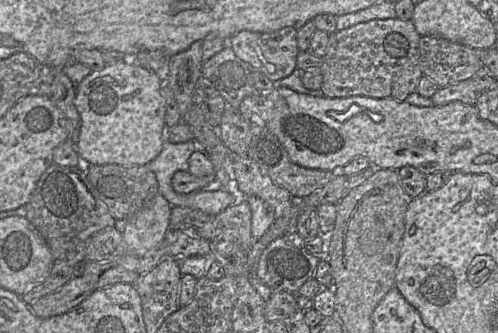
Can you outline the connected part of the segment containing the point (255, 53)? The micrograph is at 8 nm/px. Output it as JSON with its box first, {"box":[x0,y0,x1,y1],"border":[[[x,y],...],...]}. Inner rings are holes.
{"box":[228,27,300,82],"border":[[[284,27],[266,33],[243,30],[233,35],[228,40],[228,45],[238,58],[274,82],[289,76],[297,68],[297,57],[300,51],[297,43],[297,30],[293,27]]]}

